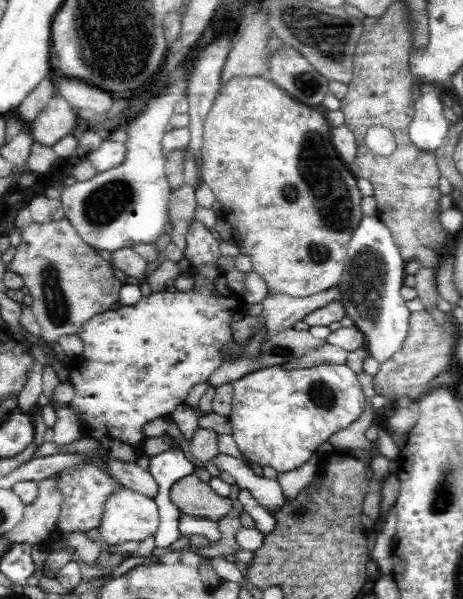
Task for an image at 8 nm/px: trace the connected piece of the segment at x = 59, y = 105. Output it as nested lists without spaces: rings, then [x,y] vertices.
[[[56,91],[37,118],[30,124],[32,138],[42,146],[52,148],[60,138],[72,134],[77,118],[74,106],[70,105]]]

